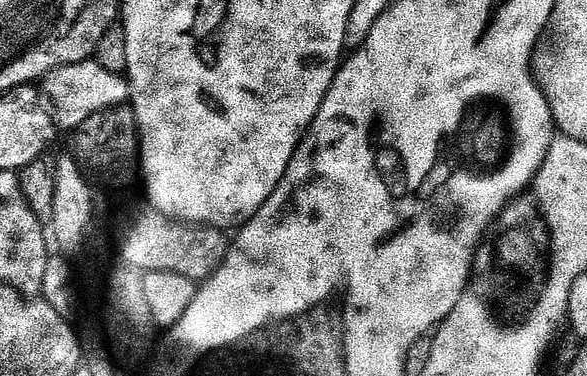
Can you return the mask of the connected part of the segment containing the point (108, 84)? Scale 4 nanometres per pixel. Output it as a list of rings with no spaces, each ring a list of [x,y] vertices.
[[[84,61],[61,67],[43,80],[43,86],[53,93],[49,97],[52,114],[55,116],[56,126],[81,128],[90,117],[100,116],[100,111],[109,111],[112,107],[120,108],[130,102],[129,80],[124,74],[116,75],[108,71],[101,63]]]

